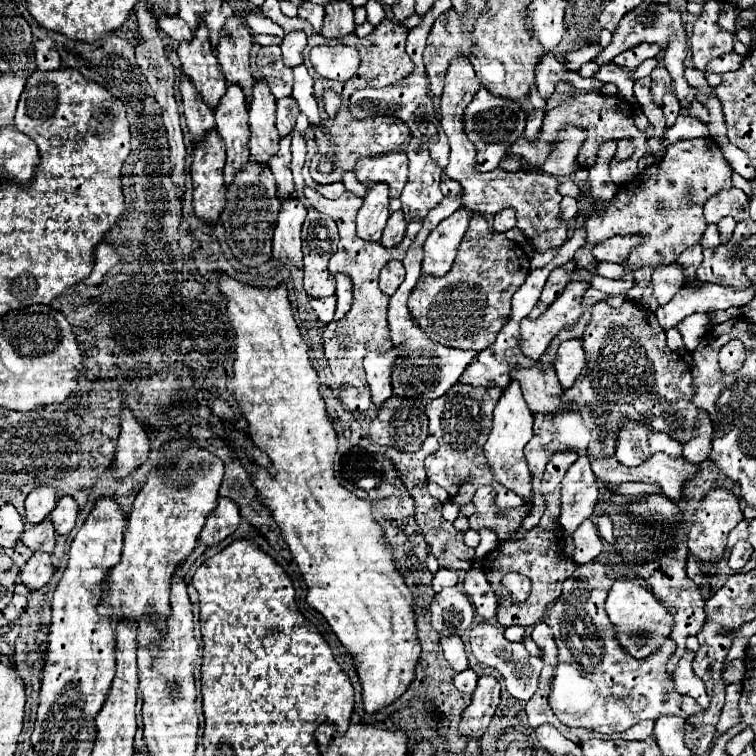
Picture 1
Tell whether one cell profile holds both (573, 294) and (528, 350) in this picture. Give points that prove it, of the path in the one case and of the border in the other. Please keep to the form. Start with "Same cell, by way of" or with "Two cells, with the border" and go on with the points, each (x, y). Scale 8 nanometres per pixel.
Same cell, by way of (549, 324)

